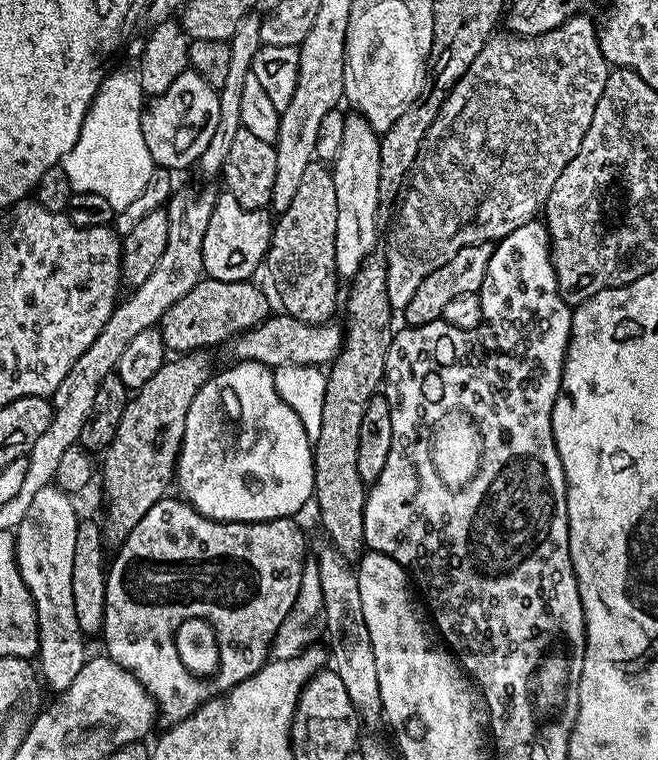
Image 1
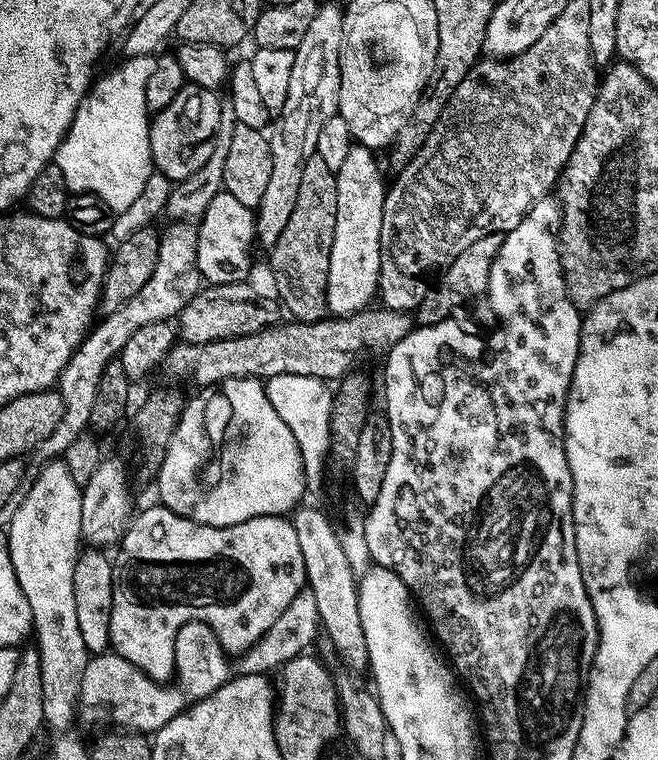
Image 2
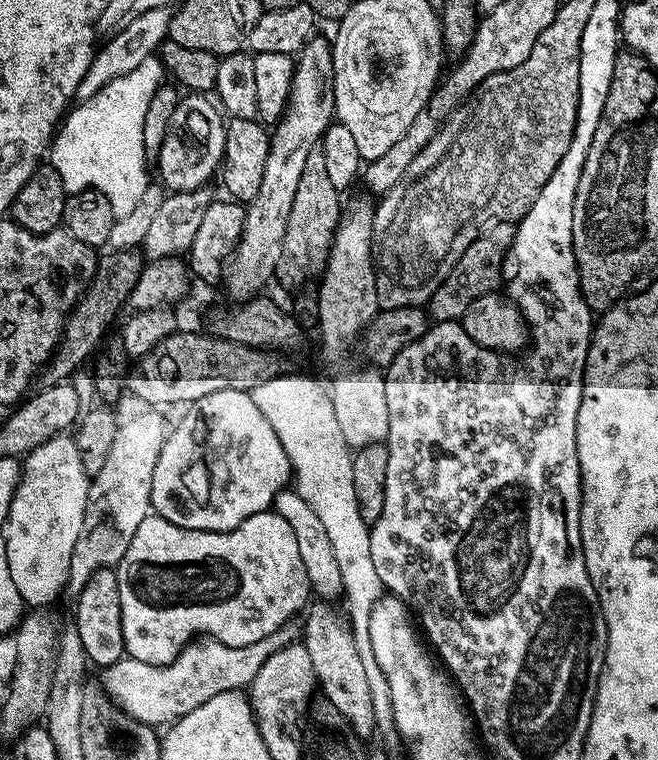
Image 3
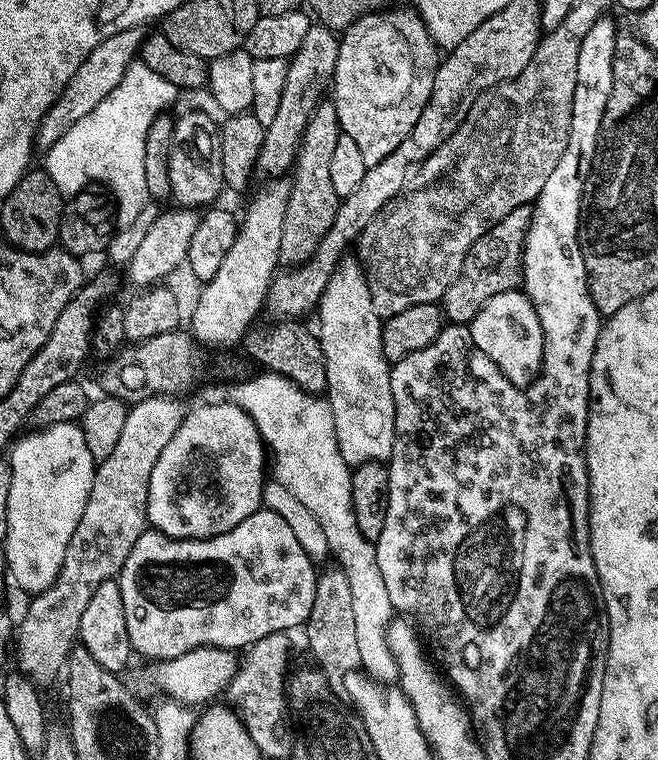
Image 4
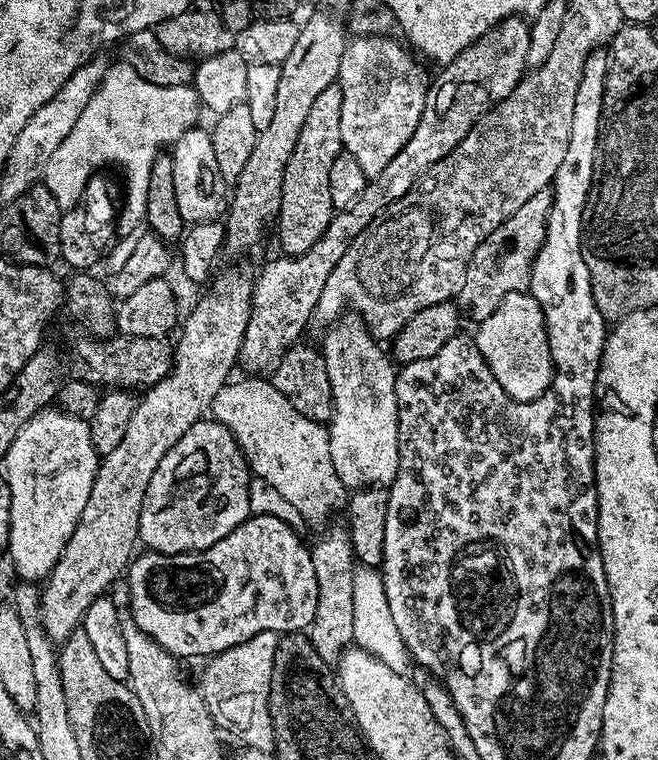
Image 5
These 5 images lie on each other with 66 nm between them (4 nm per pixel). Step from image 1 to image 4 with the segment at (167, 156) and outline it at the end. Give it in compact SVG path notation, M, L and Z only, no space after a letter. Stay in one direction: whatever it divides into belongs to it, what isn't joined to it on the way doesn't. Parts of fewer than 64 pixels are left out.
M188 112L181 120L177 119L172 126L172 149L168 165L172 187L171 199L177 205L197 210L211 205L220 188L225 187L217 121L212 121L204 112Z

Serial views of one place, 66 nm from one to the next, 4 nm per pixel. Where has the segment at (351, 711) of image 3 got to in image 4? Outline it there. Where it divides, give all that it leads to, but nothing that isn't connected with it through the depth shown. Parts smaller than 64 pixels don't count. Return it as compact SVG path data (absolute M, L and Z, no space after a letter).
M338 566L319 569L314 590L314 606L310 606L308 623L302 632L308 635L308 648L317 660L319 671L325 683L335 690L337 695L345 693L345 679L349 672L360 668L358 634L354 634L354 608L350 598L350 582Z

